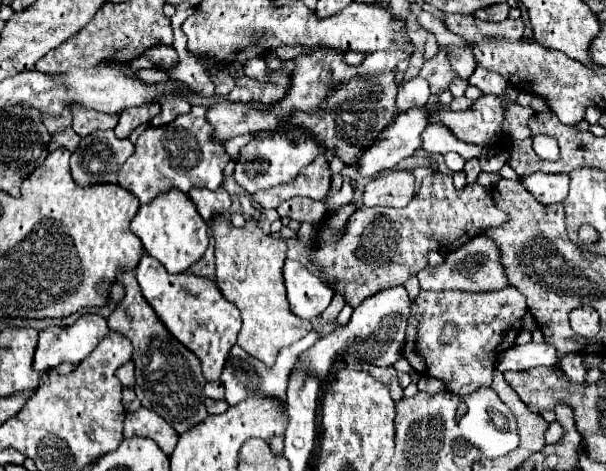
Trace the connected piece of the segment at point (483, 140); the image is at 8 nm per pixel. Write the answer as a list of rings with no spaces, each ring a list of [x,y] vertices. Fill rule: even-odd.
[[[508,84],[506,98],[482,96],[464,112],[452,112],[442,108],[438,112],[432,112],[428,122],[446,126],[462,142],[488,146],[494,144],[502,134],[504,102],[516,102],[518,94],[520,92],[512,84]]]

